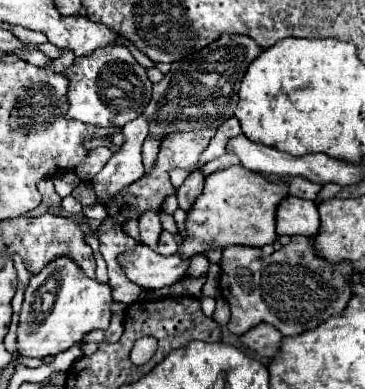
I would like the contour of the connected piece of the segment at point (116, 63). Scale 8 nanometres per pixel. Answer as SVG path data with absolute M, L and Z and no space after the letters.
M122 44L102 46L102 48L94 50L94 54L88 54L86 58L76 58L74 64L64 70L64 74L68 76L68 102L70 102L66 118L74 118L74 120L94 124L94 126L118 126L118 128L122 128L126 122L138 118L150 102L152 82L148 80L146 72L148 72L148 68L144 68L132 56L132 52Z

